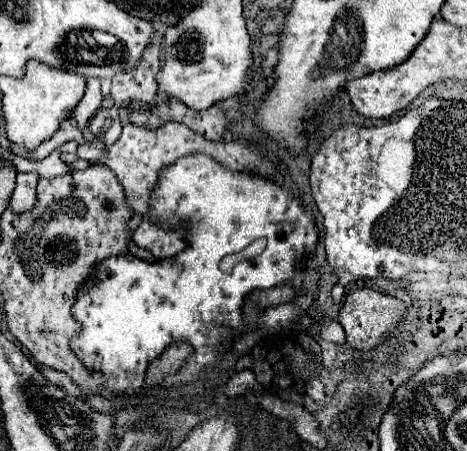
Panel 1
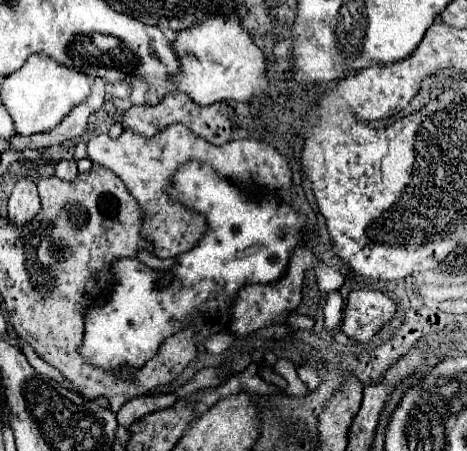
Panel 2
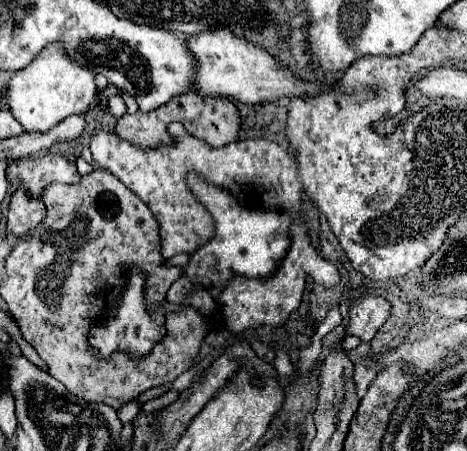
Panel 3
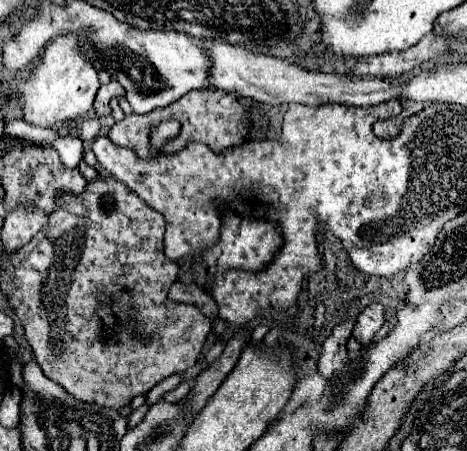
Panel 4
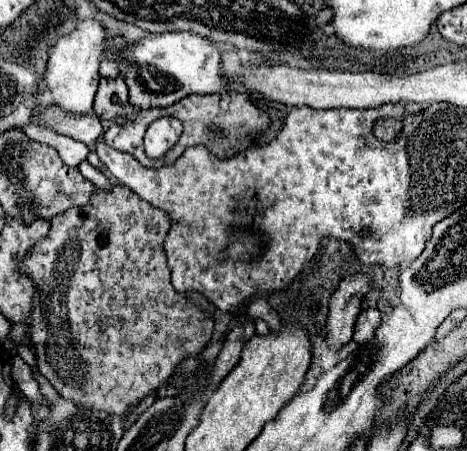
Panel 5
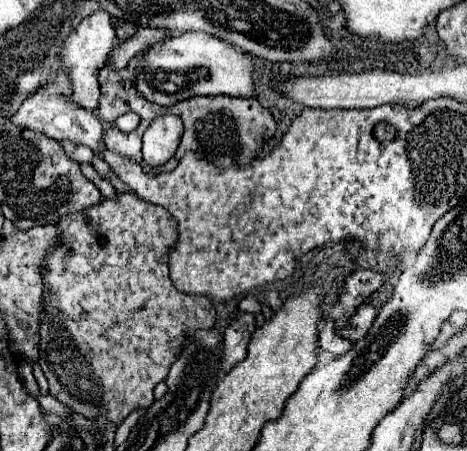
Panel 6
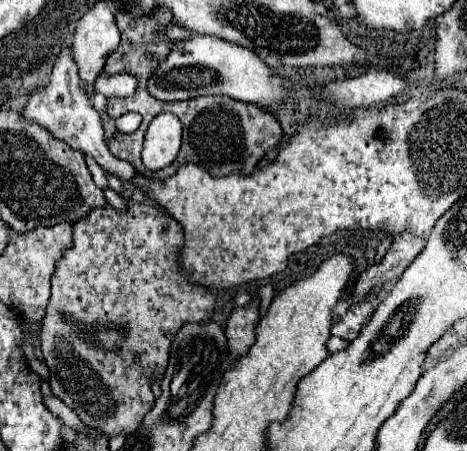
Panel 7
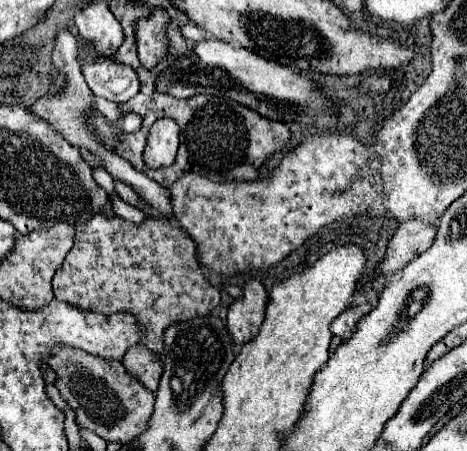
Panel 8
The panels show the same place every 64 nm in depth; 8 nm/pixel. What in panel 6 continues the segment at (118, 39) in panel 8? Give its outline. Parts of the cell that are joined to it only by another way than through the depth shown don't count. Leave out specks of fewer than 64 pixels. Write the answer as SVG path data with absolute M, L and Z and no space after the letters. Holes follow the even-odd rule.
M98 10L96 14L84 18L78 24L78 30L74 30L60 48L60 68L68 68L68 76L72 76L72 100L80 104L82 108L96 110L100 88L98 88L98 72L108 60L108 52L114 46L116 30L110 26L110 16L104 10Z

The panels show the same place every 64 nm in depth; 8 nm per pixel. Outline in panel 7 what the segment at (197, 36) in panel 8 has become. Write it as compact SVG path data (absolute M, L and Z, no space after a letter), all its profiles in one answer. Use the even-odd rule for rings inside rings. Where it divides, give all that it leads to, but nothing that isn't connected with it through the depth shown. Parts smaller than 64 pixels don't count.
M177 24L169 25L162 32L162 36L169 40L180 41L189 38L189 31L178 27Z

